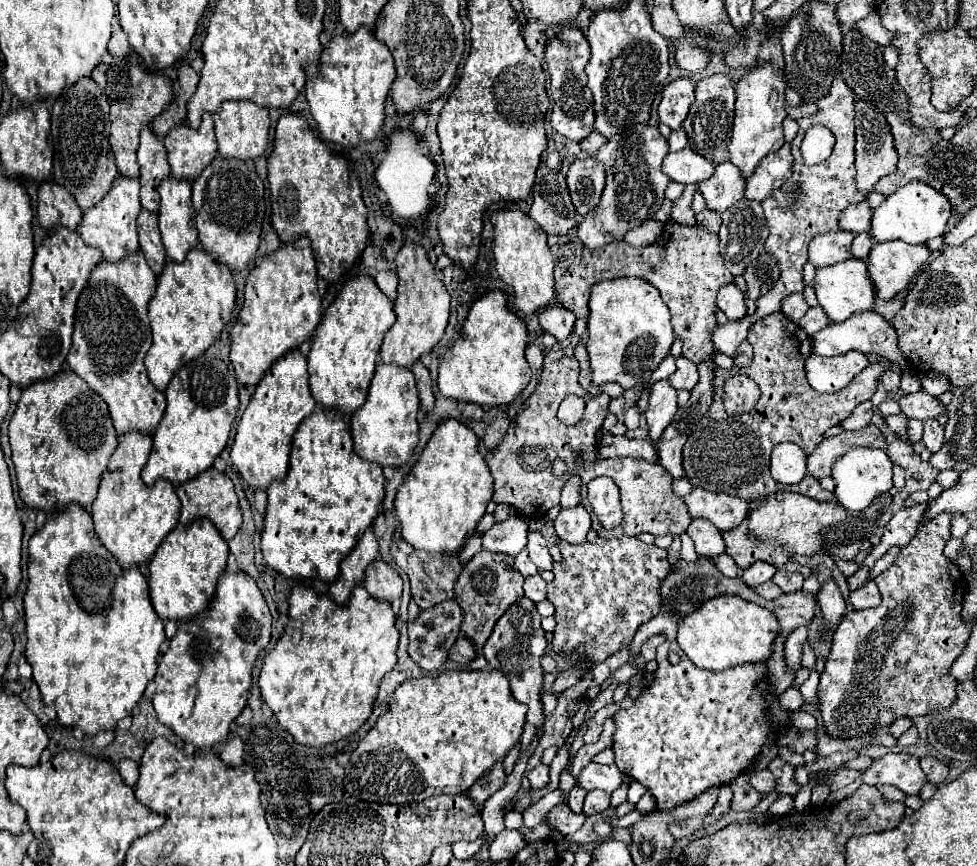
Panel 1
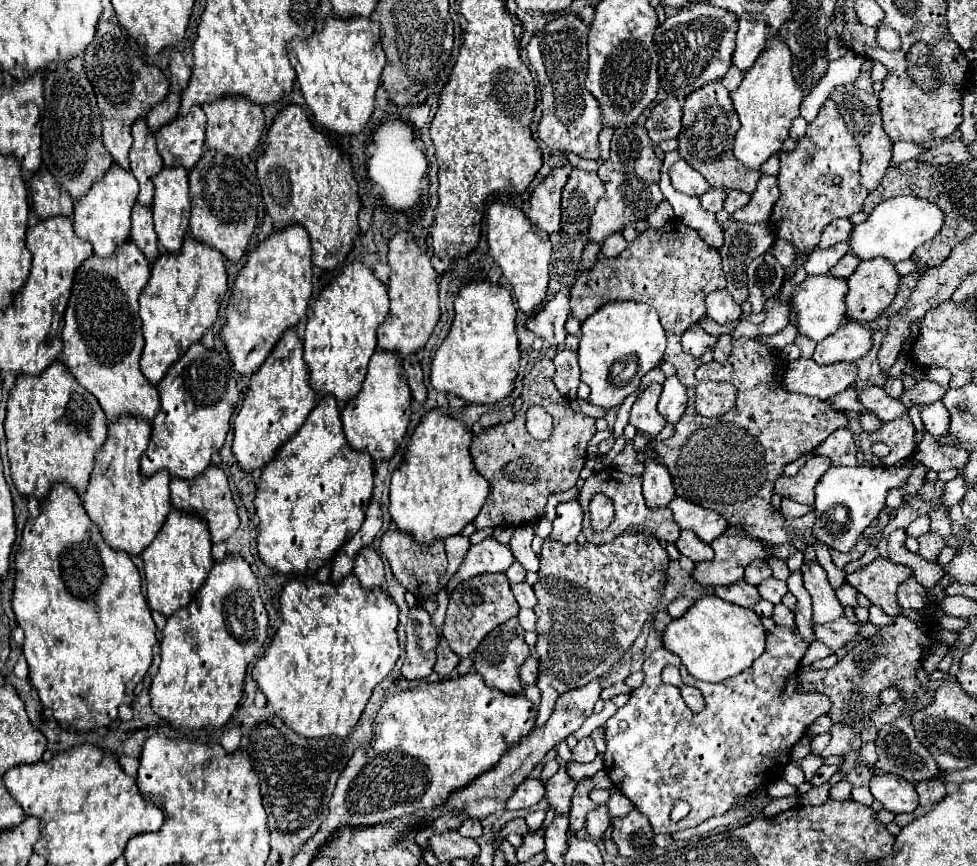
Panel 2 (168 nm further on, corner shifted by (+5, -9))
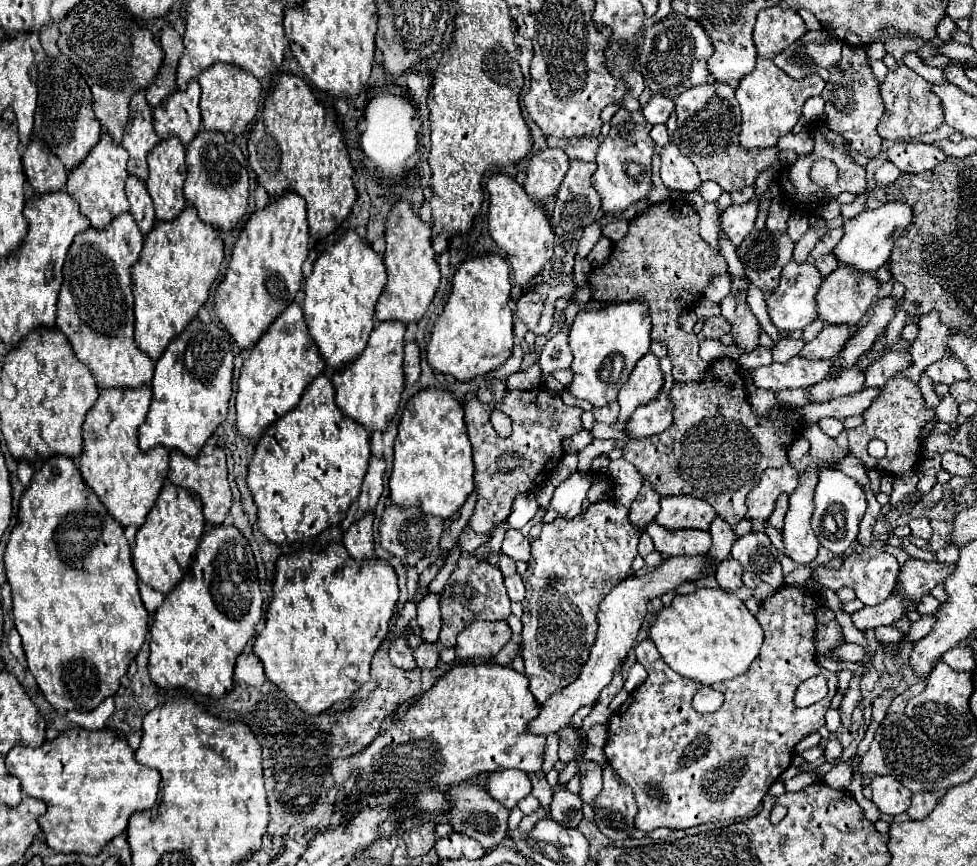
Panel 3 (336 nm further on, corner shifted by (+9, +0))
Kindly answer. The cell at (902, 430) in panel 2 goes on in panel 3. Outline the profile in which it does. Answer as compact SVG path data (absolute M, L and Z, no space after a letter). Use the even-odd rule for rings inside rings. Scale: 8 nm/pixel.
M896 374L892 380L888 380L888 384L884 386L884 392L878 396L878 400L874 400L870 404L870 408L862 414L864 424L848 430L850 454L860 458L868 468L874 468L880 472L902 474L904 470L912 470L920 456L920 430L926 422L926 412L920 404L924 404L920 390L908 378ZM872 438L880 438L888 446L888 452L882 460L870 458L870 454L866 452L866 442Z

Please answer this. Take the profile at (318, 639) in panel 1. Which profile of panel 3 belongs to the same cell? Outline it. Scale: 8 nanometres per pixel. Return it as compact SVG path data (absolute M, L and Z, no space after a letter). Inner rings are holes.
M330 544L326 546L324 550L296 550L288 556L282 556L278 562L276 562L276 578L274 578L274 598L268 606L268 612L266 612L266 628L256 636L256 642L254 642L254 656L260 658L260 662L264 664L264 672L266 672L266 678L278 686L278 690L282 690L298 708L302 708L306 714L310 716L320 716L322 712L326 712L328 708L332 708L334 704L342 702L342 700L348 700L364 682L370 680L370 668L372 668L372 656L374 652L380 648L382 640L386 638L388 634L388 626L390 626L390 620L392 616L396 614L396 602L398 602L398 586L396 586L396 574L394 570L390 568L390 564L386 560L380 560L380 558L372 558L370 562L354 562L350 558L350 554L346 554L346 548L344 546L338 546L338 544Z

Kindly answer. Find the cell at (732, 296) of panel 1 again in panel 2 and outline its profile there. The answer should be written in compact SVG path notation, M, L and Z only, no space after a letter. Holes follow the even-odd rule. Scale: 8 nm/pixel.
M726 289L712 291L706 297L706 307L708 307L708 317L720 325L734 323L742 315L742 309L734 303L734 299L730 297L730 293Z

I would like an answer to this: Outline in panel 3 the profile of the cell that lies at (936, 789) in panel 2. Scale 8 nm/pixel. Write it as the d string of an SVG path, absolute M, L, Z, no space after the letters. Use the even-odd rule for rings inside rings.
M926 790L926 792L916 792L916 794L912 794L912 804L910 804L910 808L908 808L910 818L912 818L912 820L922 820L922 818L926 818L926 816L934 810L936 802L938 802L938 792Z

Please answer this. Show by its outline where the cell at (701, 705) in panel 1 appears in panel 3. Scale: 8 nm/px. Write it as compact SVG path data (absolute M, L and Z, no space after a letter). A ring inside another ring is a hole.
M782 586L770 600L766 600L756 614L764 630L764 644L760 648L760 654L750 664L746 674L726 682L710 684L714 690L720 690L724 694L722 708L712 714L698 714L692 708L692 698L702 686L700 682L674 674L674 670L670 670L670 666L662 662L662 656L658 654L656 644L650 638L642 640L636 646L634 654L638 662L648 670L648 680L636 690L632 690L628 700L616 712L612 712L608 720L608 742L604 746L608 764L634 792L638 804L636 828L644 832L656 830L660 826L676 830L708 822L744 818L762 802L770 784L776 782L778 776L790 766L794 746L804 736L824 726L824 714L830 708L834 694L838 692L836 672L828 672L818 666L814 654L814 610L822 604L822 594L806 586ZM818 674L824 674L828 680L826 698L808 708L796 708L794 694L798 686ZM646 786L656 786L660 796L650 796Z

